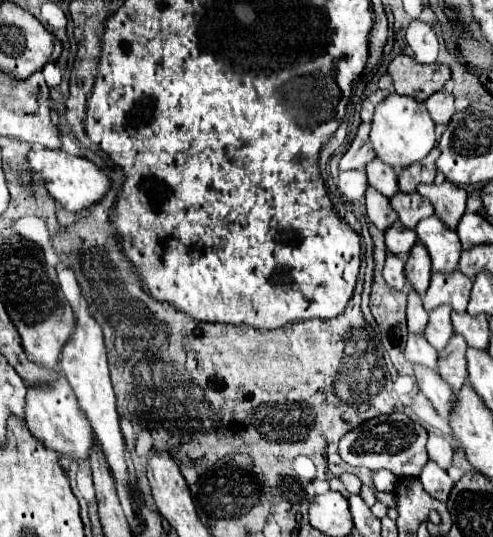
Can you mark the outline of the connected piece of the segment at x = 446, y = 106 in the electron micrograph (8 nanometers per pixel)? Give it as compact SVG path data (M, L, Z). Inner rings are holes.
M438 91L438 93L434 93L432 97L426 99L426 109L430 111L436 125L448 123L452 119L452 115L456 113L454 95L446 93L446 91Z

